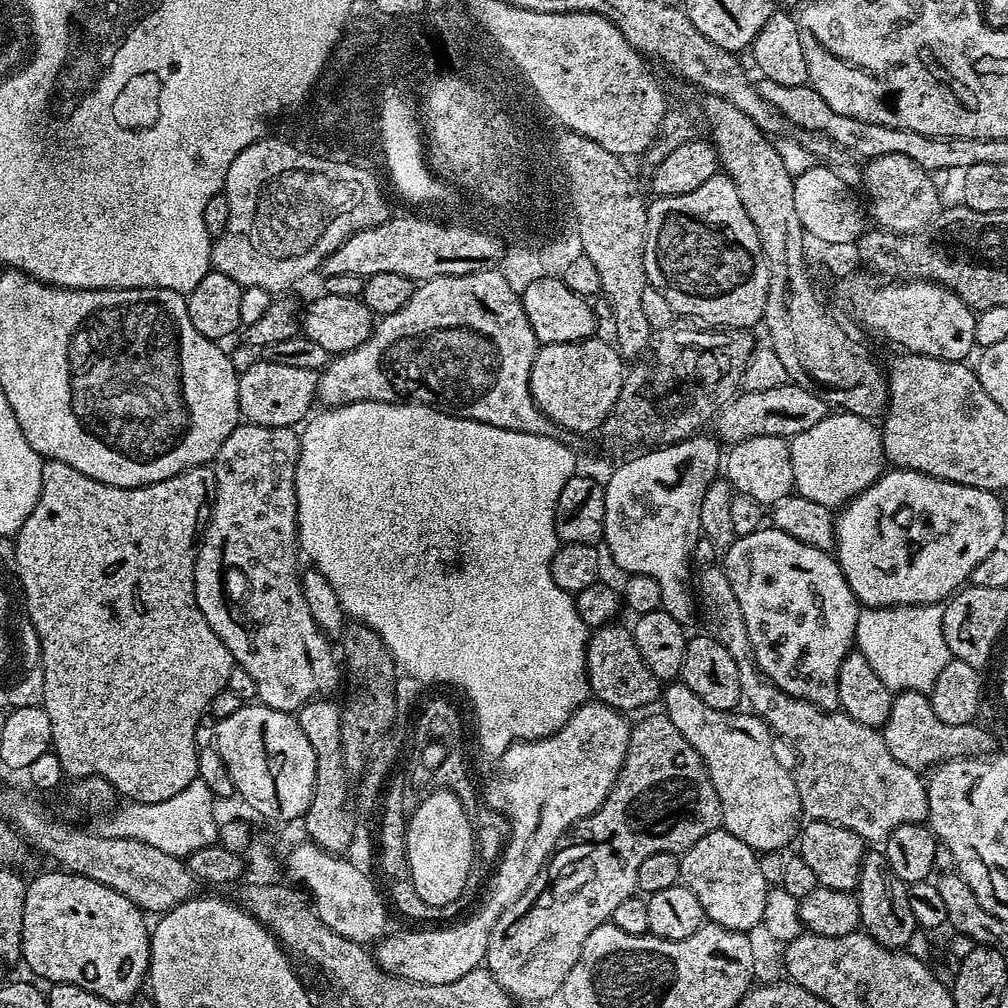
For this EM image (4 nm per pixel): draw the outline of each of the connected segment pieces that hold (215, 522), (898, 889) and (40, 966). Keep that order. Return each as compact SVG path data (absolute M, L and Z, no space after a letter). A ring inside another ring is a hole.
M241 422L237 424L236 429L230 434L230 438L226 438L226 442L222 442L222 450L220 451L218 459L214 464L214 471L216 474L216 491L214 493L214 499L210 504L210 512L212 508L212 517L208 520L208 529L203 529L202 539L198 544L198 551L196 554L196 569L194 570L194 578L196 579L196 601L198 602L198 606L204 612L204 617L206 618L206 622L212 625L213 628L216 629L216 633L218 634L218 638L222 638L224 640L224 644L230 650L230 654L232 655L233 661L242 669L246 670L246 674L250 674L250 678L254 678L254 686L256 687L256 694L259 700L259 703L264 704L267 708L273 708L274 710L278 710L279 712L290 712L295 713L298 709L304 705L307 700L311 700L316 697L320 698L328 698L331 697L331 692L335 690L336 687L340 684L340 676L342 680L342 672L336 669L336 660L332 657L332 648L328 645L328 640L326 637L320 633L320 628L316 625L316 620L312 617L312 608L308 605L308 600L304 597L304 592L300 589L300 580L296 577L296 552L298 556L298 529L296 527L296 463L298 462L298 458L300 457L300 436L297 435L295 431L291 428L271 428L270 426L258 426L257 424L249 424L247 422ZM248 587L248 605L245 606L244 609L240 612L240 588Z
M870 850L865 853L863 862L860 863L856 897L863 931L884 948L905 949L917 933L918 925L910 910L907 887L890 870L883 851Z
M52 870L56 872L44 872L37 880L29 879L25 890L24 913L22 914L22 946L20 947L20 955L23 963L28 963L28 968L36 976L48 980L52 984L73 984L82 990L86 990L90 994L94 994L98 998L110 1001L113 1006L120 1004L127 1005L129 1002L137 999L141 995L140 987L145 987L148 980L148 963L152 957L152 938L150 935L150 924L147 924L145 913L135 904L130 902L130 898L126 898L122 894L118 894L114 890L110 890L106 886L102 886L98 882L94 882L85 876L76 876L72 872L63 870Z

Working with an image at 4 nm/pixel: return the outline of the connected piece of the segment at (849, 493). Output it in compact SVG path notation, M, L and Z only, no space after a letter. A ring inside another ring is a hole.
M837 413L825 416L822 422L804 430L802 434L791 437L789 441L795 478L793 487L799 495L831 508L841 507L875 484L883 475L886 466L883 437L877 425L852 413Z

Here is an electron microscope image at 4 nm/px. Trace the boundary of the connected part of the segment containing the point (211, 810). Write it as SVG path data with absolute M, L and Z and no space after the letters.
M199 778L190 782L186 790L178 790L174 798L166 798L166 802L153 804L129 803L128 825L122 828L122 835L146 842L150 846L158 846L158 850L166 850L166 854L187 858L194 850L202 850L206 846L217 843L218 815L217 801L210 794L206 782Z

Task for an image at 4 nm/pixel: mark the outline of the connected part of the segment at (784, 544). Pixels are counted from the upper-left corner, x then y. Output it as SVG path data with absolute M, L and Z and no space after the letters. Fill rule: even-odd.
M765 526L759 528L754 534L737 536L736 541L727 548L723 556L722 567L724 573L730 578L730 586L734 586L734 598L738 598L738 606L742 606L742 618L746 618L746 630L752 643L752 654L757 668L786 694L790 694L798 700L804 700L807 704L813 704L822 712L837 711L840 708L840 670L844 667L844 659L847 658L849 652L853 651L856 627L862 608L856 599L856 595L850 590L850 586L836 562L835 555L829 554L823 548L810 546L782 530Z

